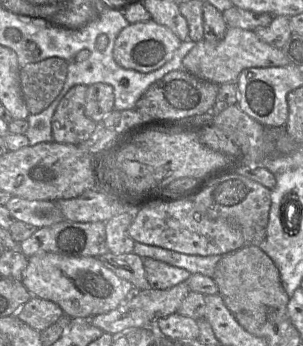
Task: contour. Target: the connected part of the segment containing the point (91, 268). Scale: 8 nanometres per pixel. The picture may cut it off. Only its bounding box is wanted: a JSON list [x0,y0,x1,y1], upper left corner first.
[21,253,135,318]

